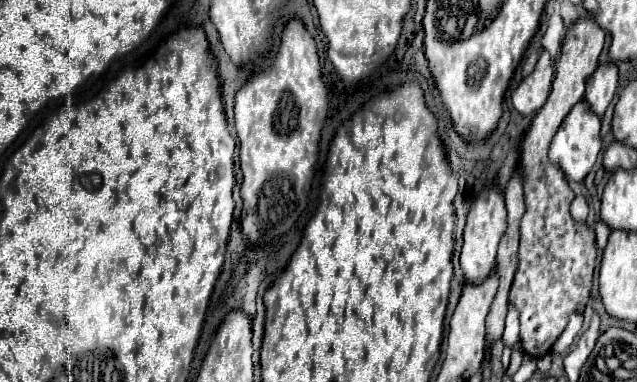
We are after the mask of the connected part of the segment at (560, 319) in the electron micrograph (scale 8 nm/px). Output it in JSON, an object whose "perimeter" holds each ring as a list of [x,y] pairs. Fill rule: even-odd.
{"perimeter":[[[578,20],[566,34],[562,56],[556,60],[556,78],[550,100],[534,116],[522,148],[520,170],[524,178],[526,214],[522,218],[520,264],[510,288],[510,302],[520,312],[522,350],[532,358],[542,358],[552,350],[556,338],[564,332],[570,314],[582,314],[588,302],[592,272],[596,260],[594,232],[586,224],[572,220],[568,206],[574,198],[564,174],[548,160],[548,150],[556,130],[574,104],[584,98],[584,84],[598,68],[598,56],[604,48],[604,30],[596,20]]]}

